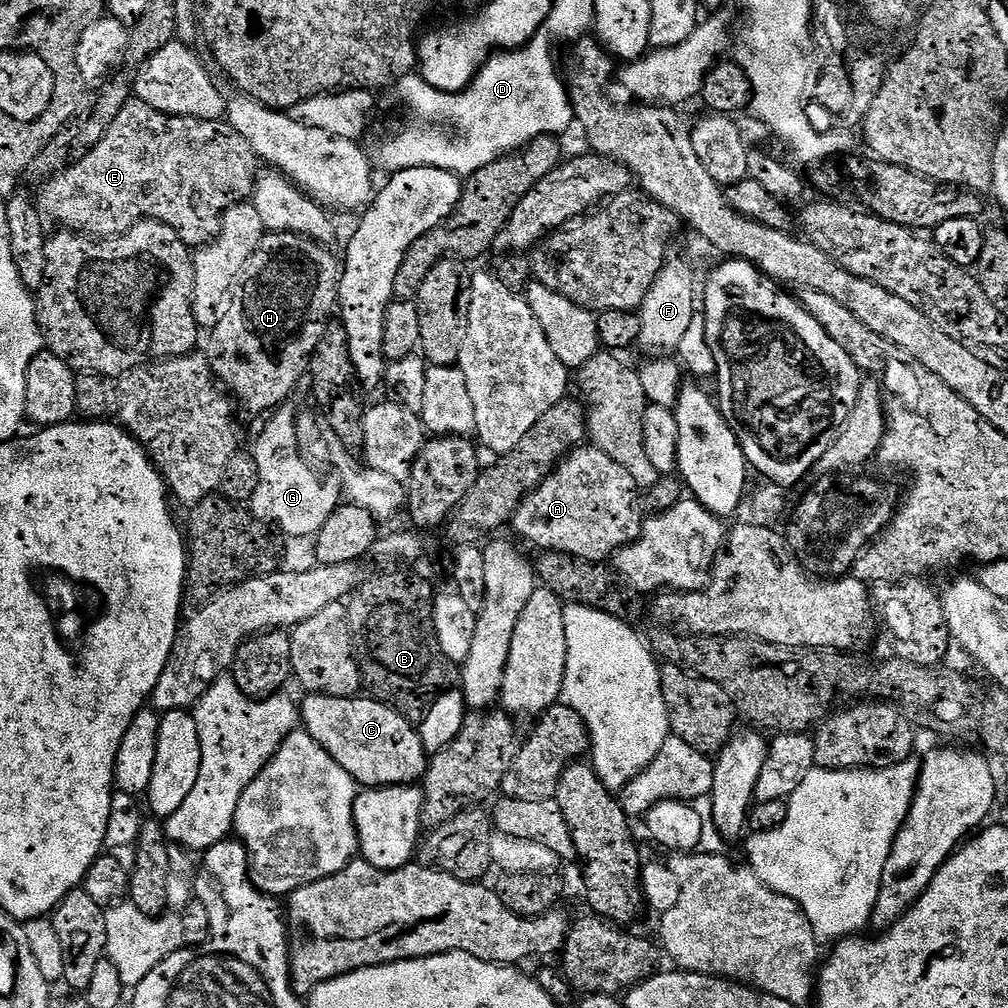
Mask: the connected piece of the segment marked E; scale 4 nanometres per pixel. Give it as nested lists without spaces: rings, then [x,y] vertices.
[[[132,98],[114,117],[112,128],[101,142],[77,159],[74,162],[77,164],[58,173],[44,188],[45,206],[56,208],[65,229],[95,238],[116,237],[128,233],[137,221],[145,219],[159,220],[181,234],[197,232],[204,236],[212,227],[217,227],[225,212],[236,204],[253,199],[258,179],[258,153],[238,130],[223,119],[172,116],[139,98]]]

